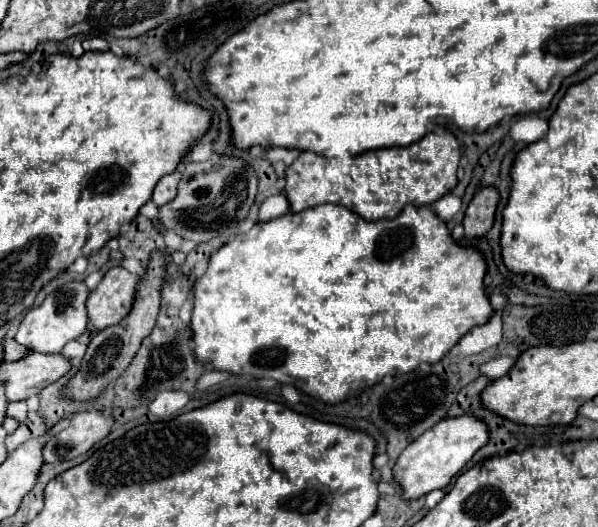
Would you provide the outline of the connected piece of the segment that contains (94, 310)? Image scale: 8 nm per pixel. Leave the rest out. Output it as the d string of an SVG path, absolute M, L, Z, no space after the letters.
M114 267L104 275L86 301L90 323L98 331L118 325L130 313L138 279L138 275L128 273L124 267Z

